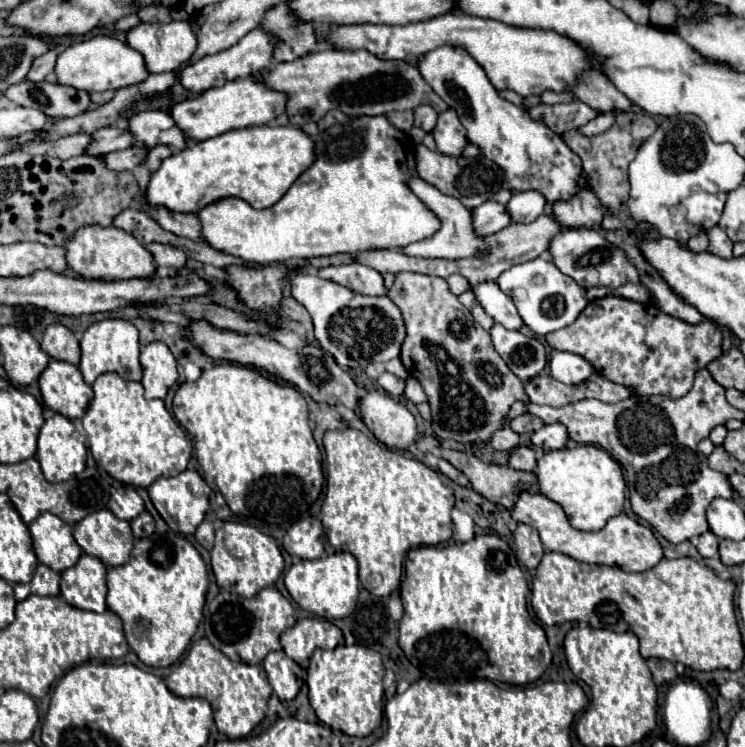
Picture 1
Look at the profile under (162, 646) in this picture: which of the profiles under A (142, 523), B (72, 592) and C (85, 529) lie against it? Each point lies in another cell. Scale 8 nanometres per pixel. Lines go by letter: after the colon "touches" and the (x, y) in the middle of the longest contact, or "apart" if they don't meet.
A: touches (144, 537)
B: touches (106, 589)
C: touches (129, 557)

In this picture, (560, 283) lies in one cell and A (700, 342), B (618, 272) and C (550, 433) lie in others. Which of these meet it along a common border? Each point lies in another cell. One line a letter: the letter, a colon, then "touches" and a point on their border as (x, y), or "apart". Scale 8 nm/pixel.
A: touches (571, 322)
B: touches (565, 274)
C: apart

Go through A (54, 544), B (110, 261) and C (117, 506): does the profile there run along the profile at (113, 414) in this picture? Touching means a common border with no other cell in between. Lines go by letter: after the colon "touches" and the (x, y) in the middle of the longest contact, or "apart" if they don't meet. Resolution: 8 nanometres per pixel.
A: apart
B: apart
C: touches (130, 484)

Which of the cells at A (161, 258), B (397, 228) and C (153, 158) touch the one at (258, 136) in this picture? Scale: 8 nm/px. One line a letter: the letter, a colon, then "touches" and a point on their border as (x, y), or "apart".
A: apart
B: touches (269, 206)
C: touches (161, 162)

